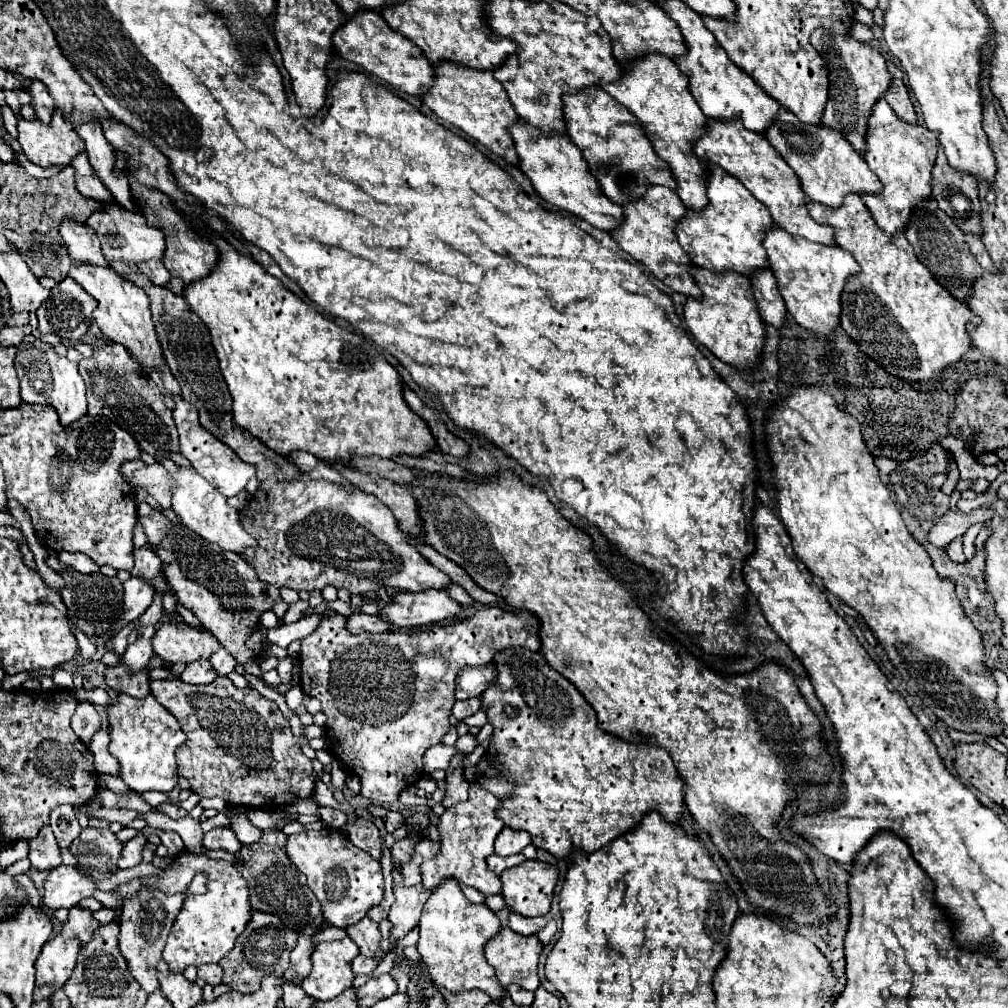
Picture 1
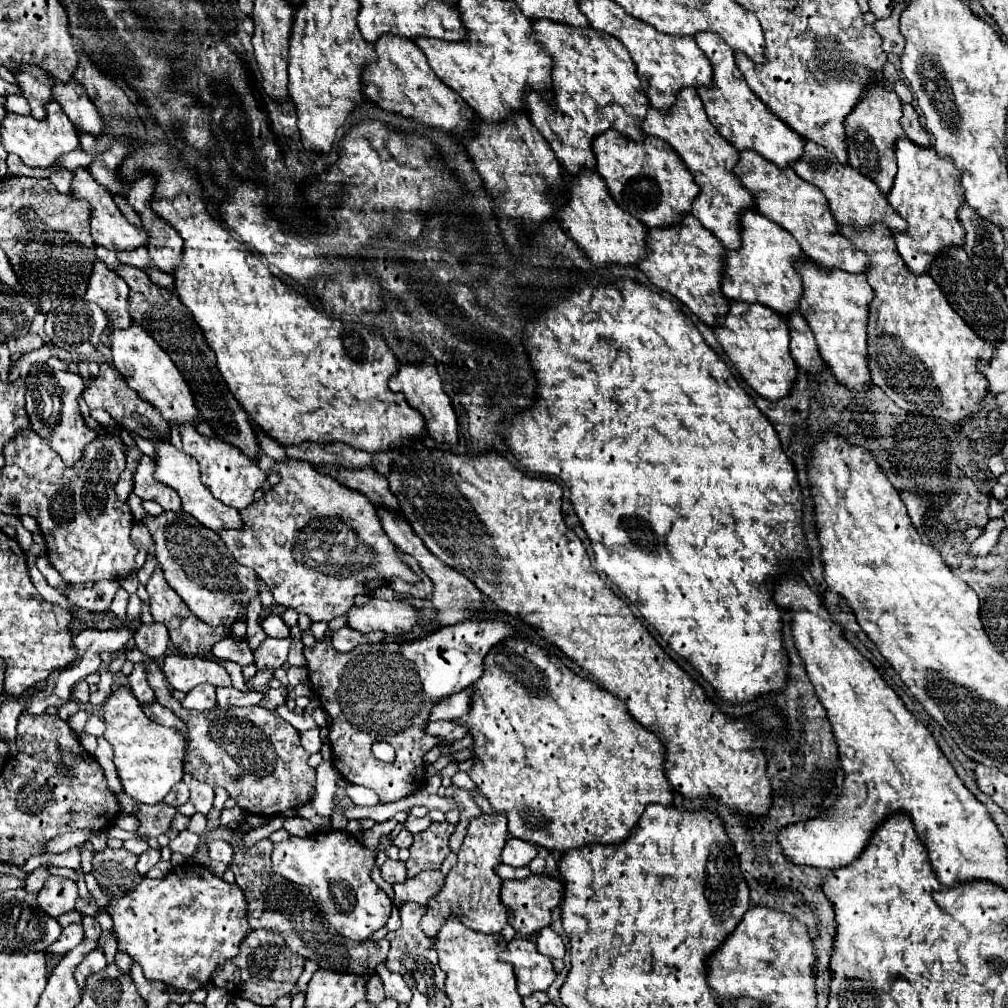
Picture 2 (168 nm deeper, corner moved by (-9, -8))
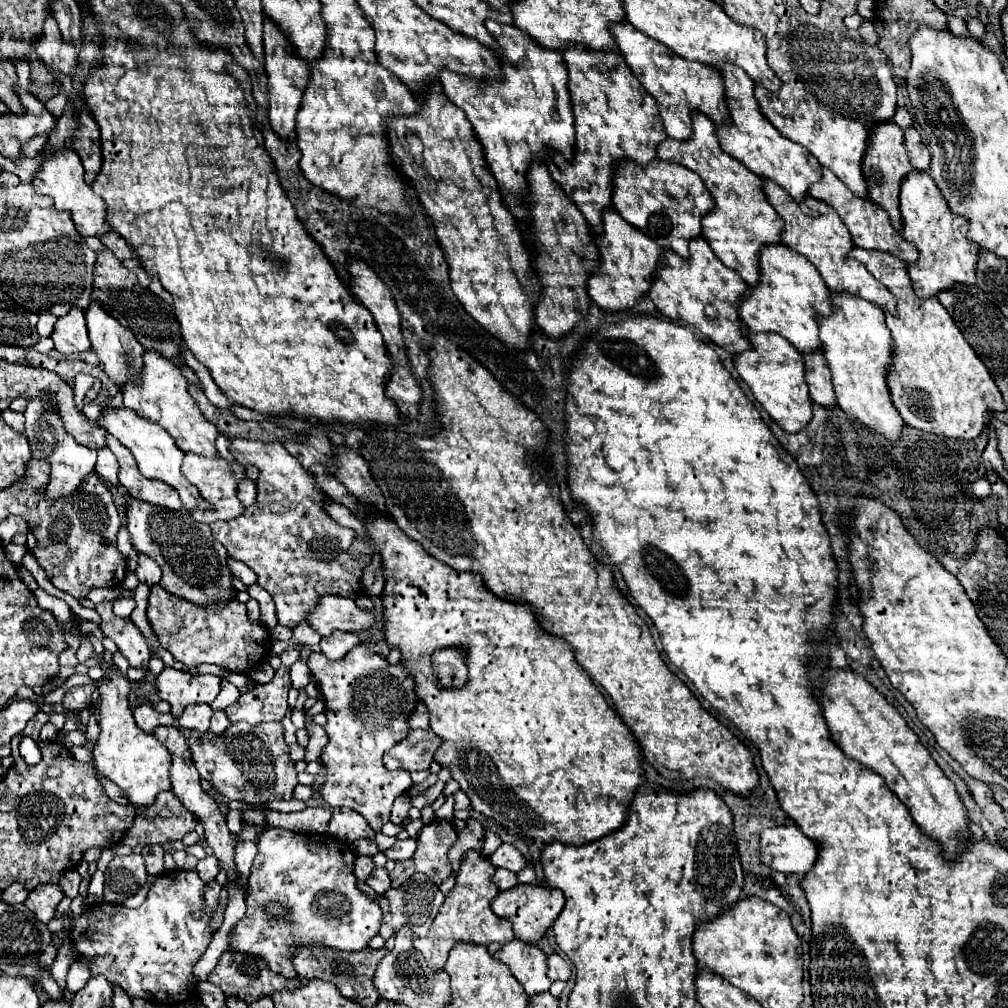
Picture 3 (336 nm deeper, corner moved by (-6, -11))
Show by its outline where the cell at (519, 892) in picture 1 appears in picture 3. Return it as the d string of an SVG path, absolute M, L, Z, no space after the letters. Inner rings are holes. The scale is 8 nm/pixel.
M516 884L510 890L500 892L494 902L492 902L492 910L496 916L510 920L514 926L514 936L522 942L538 942L542 936L546 936L548 928L554 924L554 920L558 918L558 914L562 912L566 904L566 898L562 894L562 890L556 888L548 888L548 886L532 886L532 884Z

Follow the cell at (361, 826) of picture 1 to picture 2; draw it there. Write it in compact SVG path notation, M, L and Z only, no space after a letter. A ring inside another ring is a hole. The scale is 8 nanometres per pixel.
M389 819L389 821L383 821L383 823L375 823L371 829L363 831L363 833L359 835L359 839L361 839L361 843L363 843L369 851L377 853L377 847L379 847L381 839L383 839L385 835L389 835L395 827L397 827L397 819Z

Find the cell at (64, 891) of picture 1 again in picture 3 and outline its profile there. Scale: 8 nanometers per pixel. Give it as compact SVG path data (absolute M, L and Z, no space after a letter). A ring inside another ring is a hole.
M40 884L36 886L28 898L26 898L26 908L30 912L36 914L38 920L42 920L44 924L48 924L52 918L54 918L54 912L56 912L56 906L58 902L64 898L60 886L56 884Z

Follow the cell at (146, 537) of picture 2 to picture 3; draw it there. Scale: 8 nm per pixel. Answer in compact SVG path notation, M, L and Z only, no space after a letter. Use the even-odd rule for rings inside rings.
M138 556L138 568L136 568L136 572L134 572L136 576L138 576L138 580L142 582L142 584L146 584L146 586L156 586L158 582L160 582L160 566L152 560L152 558L148 558L148 556Z

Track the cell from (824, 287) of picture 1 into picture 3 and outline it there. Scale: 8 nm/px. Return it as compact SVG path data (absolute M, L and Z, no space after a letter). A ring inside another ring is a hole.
M834 292L832 306L834 316L820 320L820 340L824 342L824 358L832 370L832 384L838 398L836 402L862 426L882 434L890 442L896 442L900 440L906 424L900 412L894 408L886 384L886 374L892 366L894 344L884 320L884 312L860 296Z

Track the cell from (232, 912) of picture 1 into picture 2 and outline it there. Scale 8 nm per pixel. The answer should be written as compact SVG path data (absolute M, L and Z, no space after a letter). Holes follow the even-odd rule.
M185 863L185 869L171 871L163 879L145 877L131 893L121 899L113 899L107 913L111 913L115 923L113 933L119 943L119 951L129 953L131 959L143 967L147 979L163 981L171 987L187 991L205 987L223 961L237 957L239 945L249 931L247 901L239 885L227 883L223 877L213 875L207 867L197 863Z

